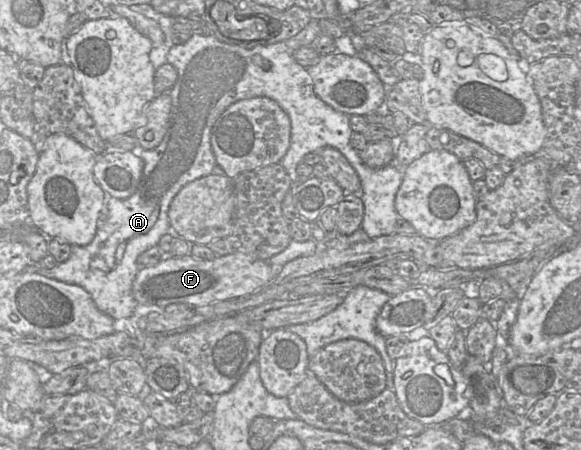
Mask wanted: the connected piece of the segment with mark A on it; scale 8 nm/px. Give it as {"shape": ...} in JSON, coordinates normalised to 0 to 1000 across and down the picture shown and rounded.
{"shape":[[[537,42],[511,78],[497,87],[434,107],[382,93],[368,76],[349,78],[339,71],[322,93],[296,100],[286,129],[305,153],[306,173],[293,198],[296,240],[289,284],[281,311],[269,329],[262,333],[238,331],[238,344],[248,358],[248,373],[234,427],[215,442],[193,438],[186,449],[184,487],[176,502],[167,507],[162,531],[146,547],[122,544],[122,564],[112,582],[100,584],[96,593],[86,600],[57,584],[52,584],[45,598],[64,598],[64,604],[79,616],[139,636],[157,656],[169,687],[196,711],[224,707],[238,678],[229,656],[229,629],[239,602],[238,571],[262,549],[274,549],[277,527],[294,513],[289,471],[305,429],[324,407],[365,387],[367,373],[373,364],[361,311],[368,273],[398,231],[411,222],[441,216],[461,216],[475,224],[499,262],[499,322],[482,362],[501,404],[511,400],[511,367],[528,340],[547,338],[561,324],[580,331],[594,347],[621,402],[618,431],[627,456],[623,509],[637,531],[676,520],[680,491],[685,484],[680,464],[680,436],[692,404],[694,376],[680,362],[657,373],[639,373],[623,358],[602,320],[608,293],[602,282],[602,258],[573,242],[540,207],[535,169],[528,153],[506,129],[506,116],[513,107],[535,100],[549,78],[551,47]]]}

